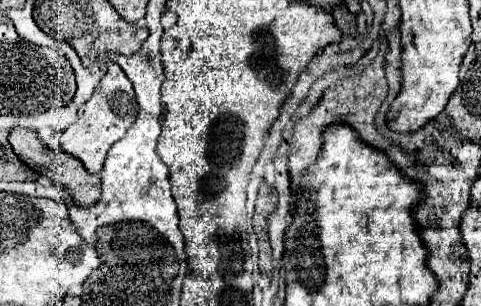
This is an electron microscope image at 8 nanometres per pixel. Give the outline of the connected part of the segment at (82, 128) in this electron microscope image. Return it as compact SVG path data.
M108 62L108 72L104 74L104 78L100 80L98 88L94 90L92 98L80 106L78 110L78 118L74 124L70 124L62 134L60 134L60 146L74 158L78 158L84 168L92 174L98 174L102 170L102 164L104 164L104 158L106 158L106 152L110 150L110 146L120 140L128 126L134 122L136 114L138 114L138 102L136 102L136 96L134 92L122 92L122 86L120 84L112 84L114 78L116 78L116 72L118 68L114 68L116 64L114 62Z

